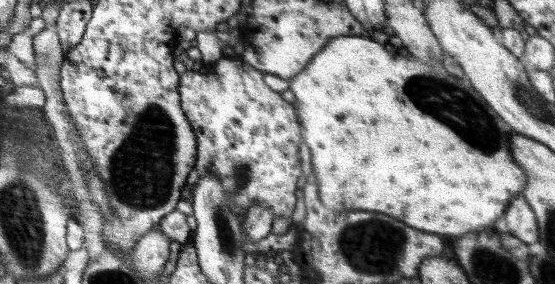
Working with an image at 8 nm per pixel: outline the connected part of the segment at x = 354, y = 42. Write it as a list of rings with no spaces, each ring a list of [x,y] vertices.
[[[348,35],[341,36],[338,38],[331,39],[324,49],[321,52],[318,52],[316,55],[312,57],[312,60],[309,60],[309,63],[302,69],[302,72],[299,72],[294,78],[288,80],[289,81],[289,89],[288,94],[293,99],[294,108],[298,108],[298,120],[302,121],[302,140],[305,140],[306,146],[310,149],[311,156],[311,166],[314,172],[314,176],[316,180],[318,180],[318,193],[322,194],[319,196],[320,200],[322,200],[322,204],[326,206],[328,210],[332,210],[333,212],[348,212],[348,210],[368,210],[368,212],[384,212],[384,214],[388,214],[388,216],[394,216],[394,218],[398,218],[398,220],[402,220],[404,224],[408,224],[408,226],[412,226],[412,228],[418,228],[418,230],[424,230],[424,232],[434,232],[434,234],[452,234],[452,236],[460,236],[460,234],[464,234],[464,232],[472,232],[472,230],[482,230],[484,226],[490,226],[490,224],[494,224],[502,214],[504,214],[504,210],[509,206],[510,202],[512,202],[513,198],[520,196],[522,192],[526,190],[526,184],[528,184],[528,176],[526,176],[525,169],[521,167],[520,164],[517,164],[517,161],[513,159],[512,148],[509,143],[509,134],[513,132],[512,128],[510,128],[509,124],[506,124],[504,120],[502,120],[501,116],[498,116],[497,112],[494,112],[493,108],[490,108],[488,101],[485,100],[485,97],[481,95],[470,84],[470,81],[466,76],[463,78],[456,78],[454,75],[446,72],[446,69],[443,67],[442,63],[434,62],[433,64],[426,64],[417,58],[414,58],[412,55],[410,58],[406,58],[403,56],[390,56],[390,52],[386,52],[384,45],[376,44],[376,42],[370,38],[370,36],[362,35]]]

